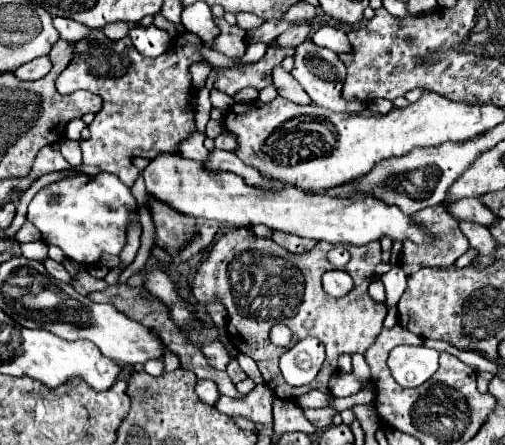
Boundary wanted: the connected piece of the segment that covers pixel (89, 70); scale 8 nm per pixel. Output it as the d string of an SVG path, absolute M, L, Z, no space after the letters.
M216 16L214 24L220 32L212 44L206 44L192 32L182 32L172 48L158 58L142 56L130 38L112 42L102 30L90 30L88 40L72 42L76 58L58 76L56 90L60 94L88 90L104 100L102 110L90 124L90 140L80 140L84 164L96 166L98 172L114 174L124 186L132 188L138 178L138 170L132 166L134 156L156 158L156 154L180 150L180 144L194 132L194 112L189 101L192 77L188 68L204 60L198 48L208 46L228 58L240 58L246 52L246 32L240 26L230 26L224 18Z

